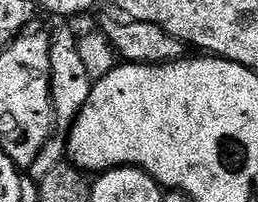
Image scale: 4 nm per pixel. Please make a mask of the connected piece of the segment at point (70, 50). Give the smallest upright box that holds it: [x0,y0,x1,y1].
[27,29,93,183]

